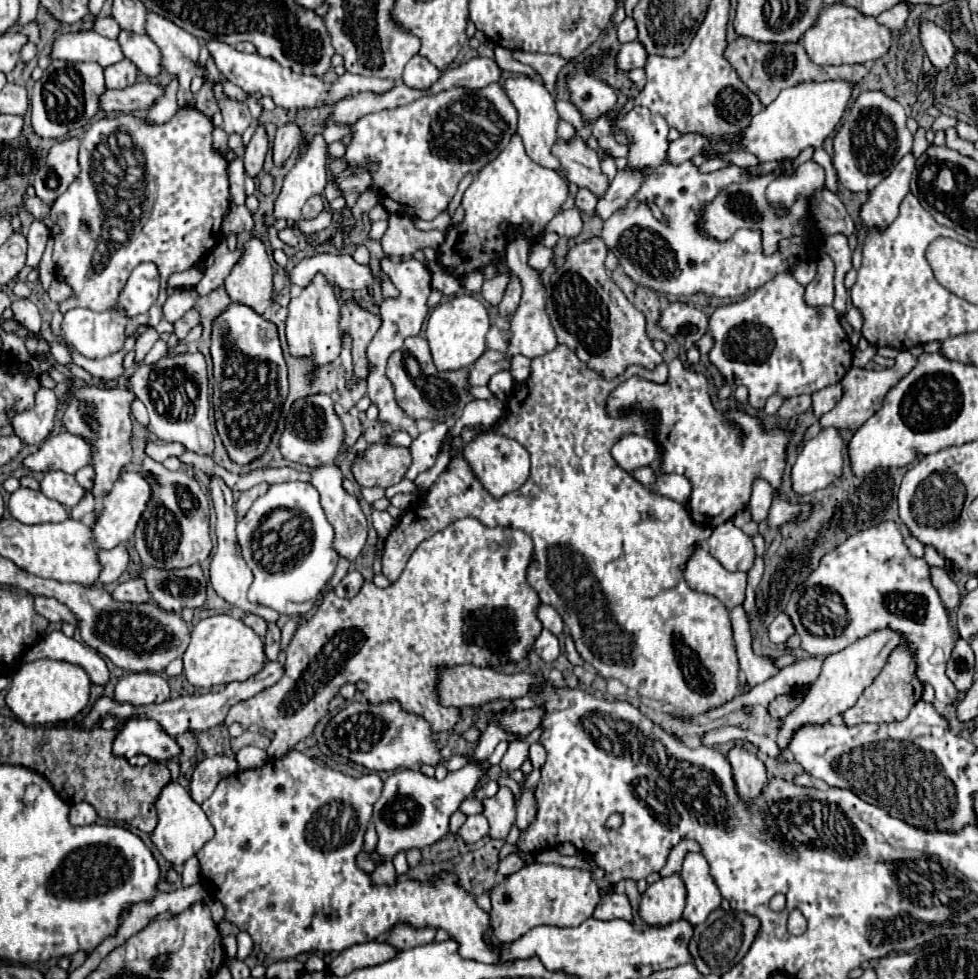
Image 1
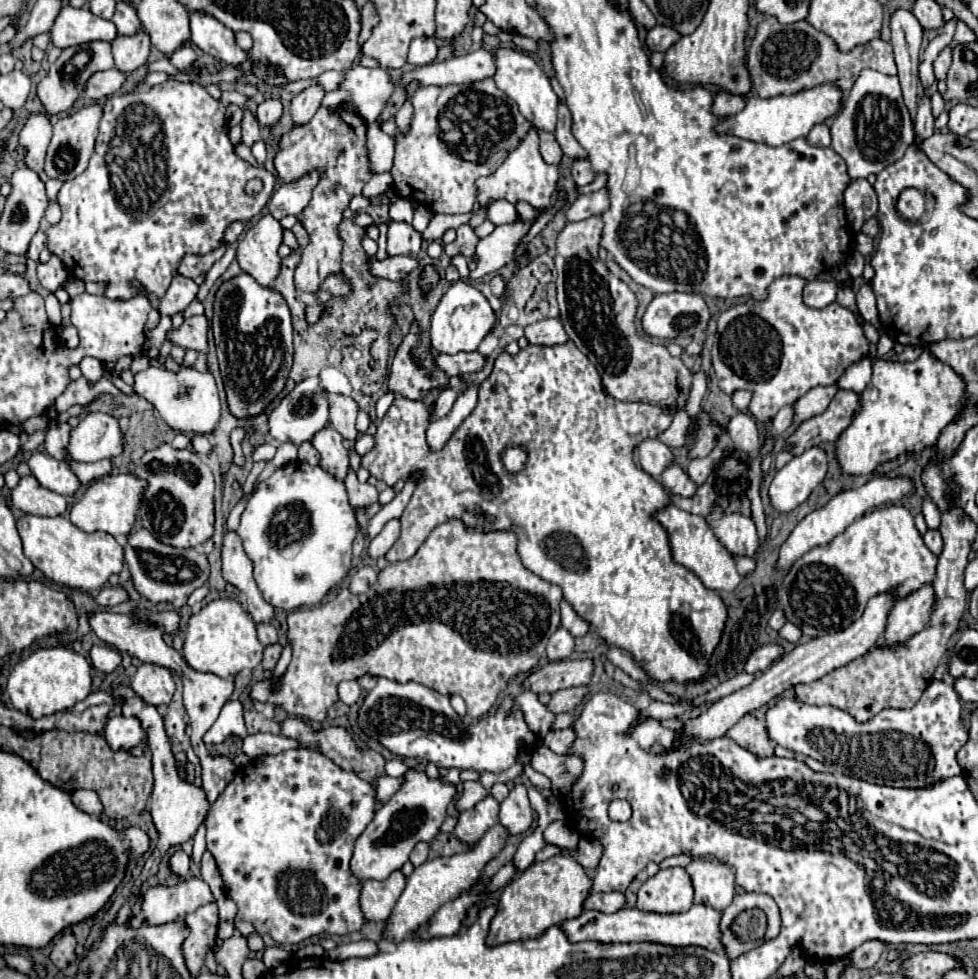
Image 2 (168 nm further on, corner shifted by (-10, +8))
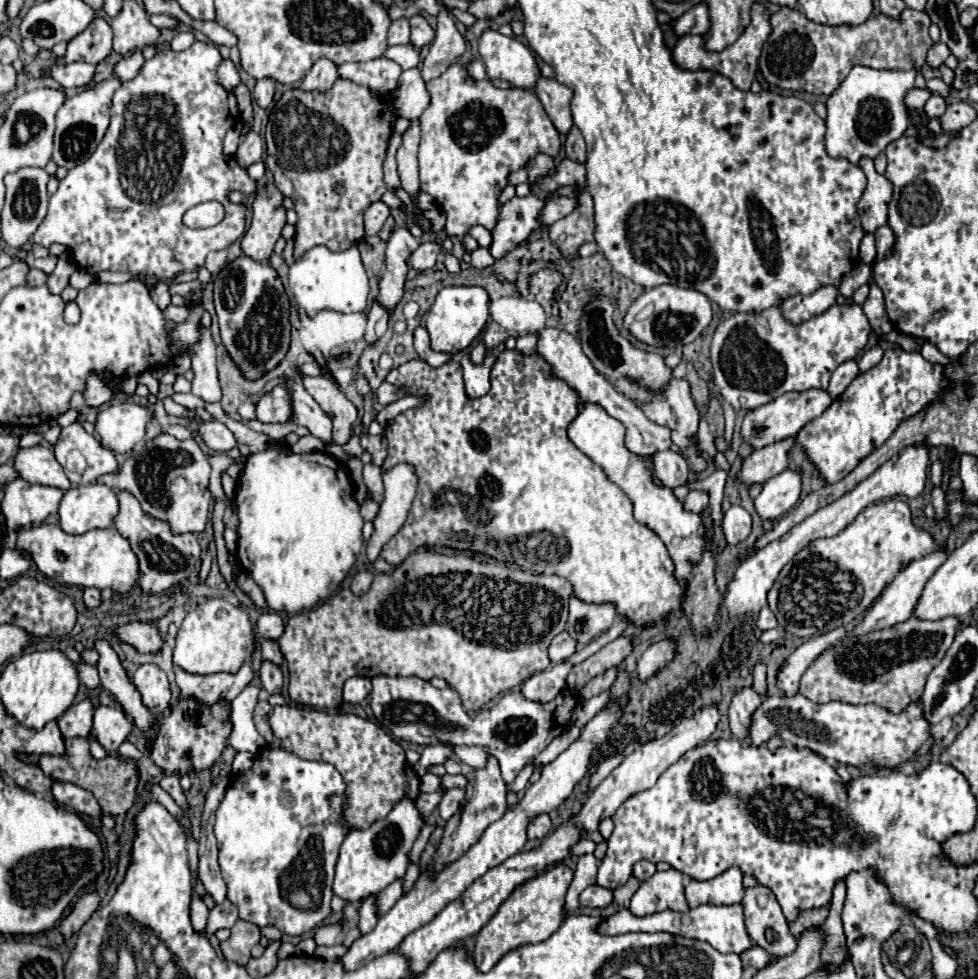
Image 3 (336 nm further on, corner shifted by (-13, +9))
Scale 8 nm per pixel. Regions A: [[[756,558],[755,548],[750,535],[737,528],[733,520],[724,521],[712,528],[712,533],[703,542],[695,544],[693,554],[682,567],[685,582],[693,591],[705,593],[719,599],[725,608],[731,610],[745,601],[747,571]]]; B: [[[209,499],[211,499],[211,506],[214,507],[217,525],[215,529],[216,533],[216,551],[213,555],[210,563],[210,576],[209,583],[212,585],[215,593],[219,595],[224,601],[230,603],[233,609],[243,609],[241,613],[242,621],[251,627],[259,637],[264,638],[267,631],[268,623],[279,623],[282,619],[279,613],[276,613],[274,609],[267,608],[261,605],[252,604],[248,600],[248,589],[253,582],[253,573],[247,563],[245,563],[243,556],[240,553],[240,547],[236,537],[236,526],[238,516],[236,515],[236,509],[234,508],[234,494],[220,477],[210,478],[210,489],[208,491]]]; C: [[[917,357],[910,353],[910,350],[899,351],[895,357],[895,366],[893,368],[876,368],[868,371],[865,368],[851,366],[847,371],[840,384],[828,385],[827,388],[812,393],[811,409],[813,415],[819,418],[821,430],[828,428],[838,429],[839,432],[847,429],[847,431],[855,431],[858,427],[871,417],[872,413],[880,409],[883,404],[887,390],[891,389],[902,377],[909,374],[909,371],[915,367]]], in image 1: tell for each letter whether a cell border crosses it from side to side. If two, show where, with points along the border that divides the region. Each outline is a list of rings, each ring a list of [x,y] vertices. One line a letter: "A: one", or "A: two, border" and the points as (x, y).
A: two, border (704, 541), (707, 551), (728, 570), (741, 570), (745, 572)
B: two, border (243, 614), (251, 613), (257, 615), (267, 624)
C: two, border (840, 384), (842, 387), (841, 396), (819, 418)

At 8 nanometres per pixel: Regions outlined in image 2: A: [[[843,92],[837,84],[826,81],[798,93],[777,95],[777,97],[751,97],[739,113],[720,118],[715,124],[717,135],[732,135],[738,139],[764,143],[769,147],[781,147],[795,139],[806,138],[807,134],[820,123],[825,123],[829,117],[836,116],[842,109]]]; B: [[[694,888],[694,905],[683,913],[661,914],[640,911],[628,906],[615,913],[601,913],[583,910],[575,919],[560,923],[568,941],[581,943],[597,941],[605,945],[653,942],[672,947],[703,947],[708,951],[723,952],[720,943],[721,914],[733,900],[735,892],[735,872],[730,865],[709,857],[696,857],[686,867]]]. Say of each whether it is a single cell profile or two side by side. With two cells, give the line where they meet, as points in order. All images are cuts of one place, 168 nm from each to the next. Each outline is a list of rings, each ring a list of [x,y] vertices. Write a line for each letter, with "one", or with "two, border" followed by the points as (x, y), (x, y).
A: one
B: two, border (694, 904), (707, 904), (721, 912)

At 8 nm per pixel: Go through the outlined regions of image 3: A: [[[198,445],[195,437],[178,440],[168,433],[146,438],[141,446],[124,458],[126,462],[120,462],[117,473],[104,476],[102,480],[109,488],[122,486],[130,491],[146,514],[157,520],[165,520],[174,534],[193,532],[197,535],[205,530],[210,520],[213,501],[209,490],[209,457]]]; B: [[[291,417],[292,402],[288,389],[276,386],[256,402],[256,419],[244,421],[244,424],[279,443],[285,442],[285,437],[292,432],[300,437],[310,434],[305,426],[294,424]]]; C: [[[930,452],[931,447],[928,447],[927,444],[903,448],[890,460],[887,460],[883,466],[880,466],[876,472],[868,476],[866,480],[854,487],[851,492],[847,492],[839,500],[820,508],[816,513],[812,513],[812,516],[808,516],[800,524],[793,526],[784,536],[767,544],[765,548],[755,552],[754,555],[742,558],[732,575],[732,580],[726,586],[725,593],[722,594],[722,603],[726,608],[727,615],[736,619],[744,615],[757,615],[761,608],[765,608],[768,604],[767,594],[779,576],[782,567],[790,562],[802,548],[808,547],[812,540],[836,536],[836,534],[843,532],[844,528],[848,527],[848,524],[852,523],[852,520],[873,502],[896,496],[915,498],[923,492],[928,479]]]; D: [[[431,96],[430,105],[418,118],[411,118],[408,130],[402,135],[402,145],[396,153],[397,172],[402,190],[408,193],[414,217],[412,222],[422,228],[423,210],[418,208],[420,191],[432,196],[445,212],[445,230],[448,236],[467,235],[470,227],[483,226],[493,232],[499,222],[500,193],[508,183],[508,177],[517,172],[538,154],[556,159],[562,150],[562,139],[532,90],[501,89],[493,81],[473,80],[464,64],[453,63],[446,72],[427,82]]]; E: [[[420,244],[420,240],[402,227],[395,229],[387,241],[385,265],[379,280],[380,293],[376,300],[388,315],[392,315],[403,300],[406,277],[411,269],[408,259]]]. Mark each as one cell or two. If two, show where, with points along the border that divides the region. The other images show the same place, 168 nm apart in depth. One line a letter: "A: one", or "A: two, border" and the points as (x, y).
A: one
B: two, border (256, 419), (263, 422), (285, 422), (290, 420)
C: one
D: two, border (418, 118), (420, 138), (416, 156), (421, 189)
E: one

